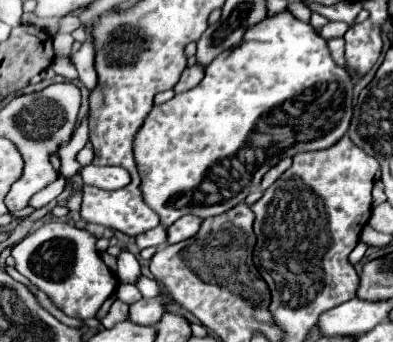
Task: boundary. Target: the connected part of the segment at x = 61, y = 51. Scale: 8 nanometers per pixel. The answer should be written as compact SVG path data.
M56 34L56 36L54 36L54 50L56 50L56 56L68 54L72 42L74 42L74 38L72 38L70 34Z

